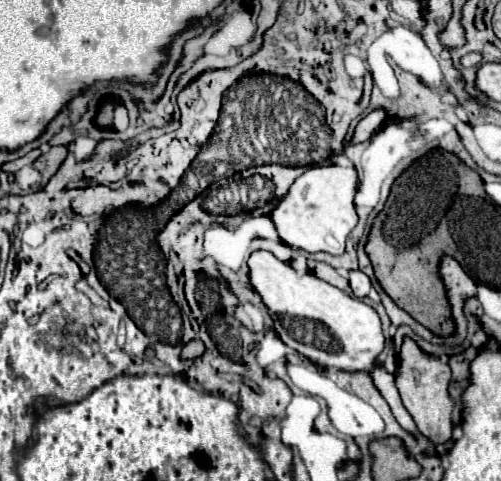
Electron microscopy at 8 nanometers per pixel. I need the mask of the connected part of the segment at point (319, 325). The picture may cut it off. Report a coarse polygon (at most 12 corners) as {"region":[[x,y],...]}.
{"region":[[268,250],[248,258],[286,346],[336,370],[368,370],[416,440],[392,374],[372,368],[380,318]]}

